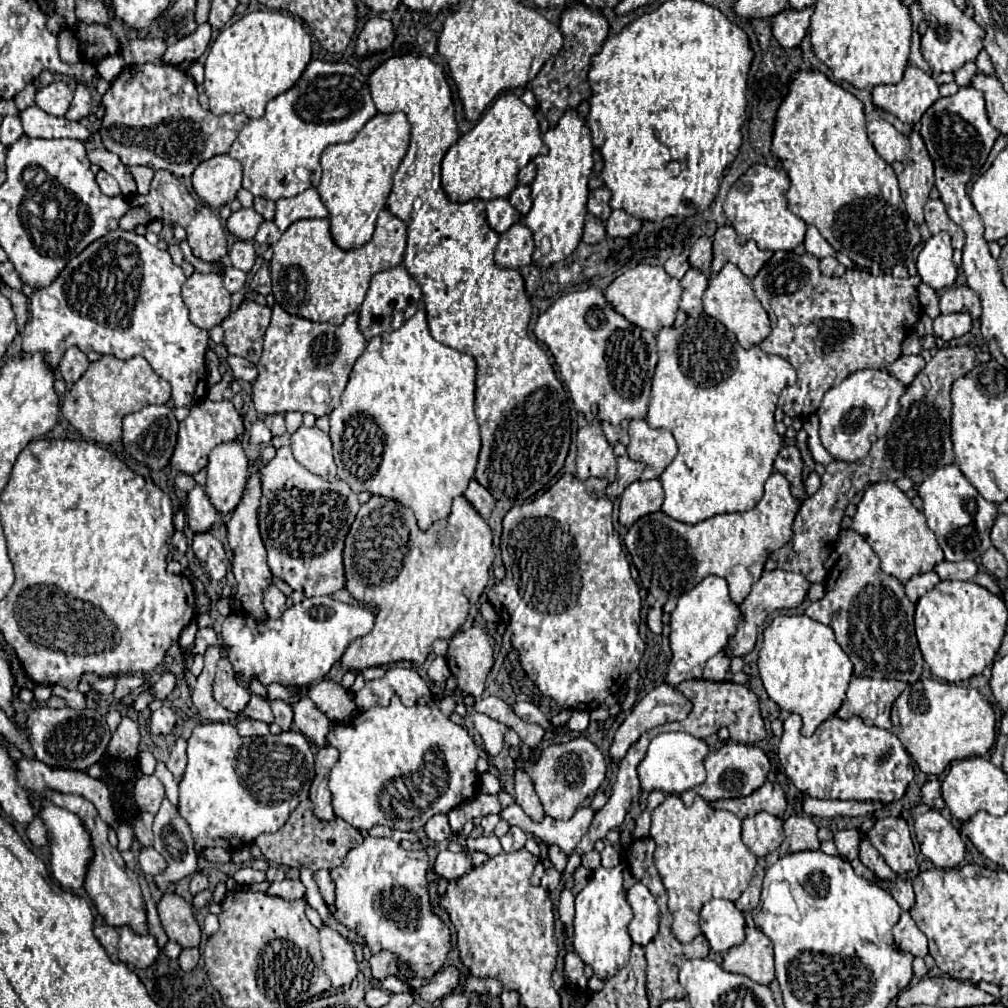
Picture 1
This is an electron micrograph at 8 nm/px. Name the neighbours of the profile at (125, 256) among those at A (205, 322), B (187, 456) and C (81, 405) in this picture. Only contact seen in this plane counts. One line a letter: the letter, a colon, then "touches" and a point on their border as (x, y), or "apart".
A: touches (188, 309)
B: touches (197, 402)
C: touches (148, 365)

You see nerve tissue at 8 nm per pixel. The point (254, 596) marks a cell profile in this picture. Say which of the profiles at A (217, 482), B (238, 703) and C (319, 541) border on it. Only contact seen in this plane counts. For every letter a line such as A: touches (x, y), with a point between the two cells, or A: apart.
A: touches (241, 497)
B: apart
C: touches (258, 525)

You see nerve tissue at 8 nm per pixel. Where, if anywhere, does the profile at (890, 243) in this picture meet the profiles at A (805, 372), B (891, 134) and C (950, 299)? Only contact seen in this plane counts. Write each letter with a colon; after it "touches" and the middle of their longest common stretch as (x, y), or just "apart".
A: touches (879, 274)
B: touches (874, 146)
C: apart

